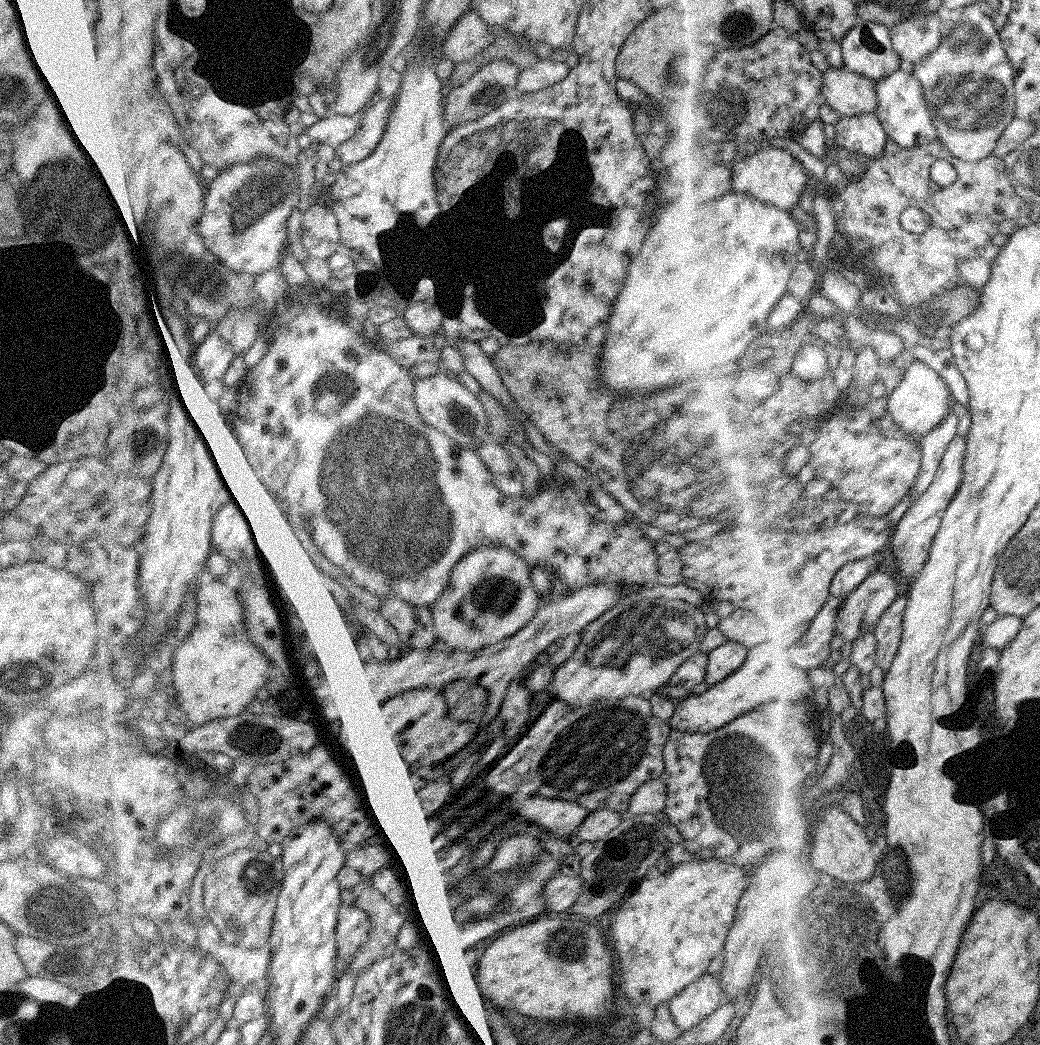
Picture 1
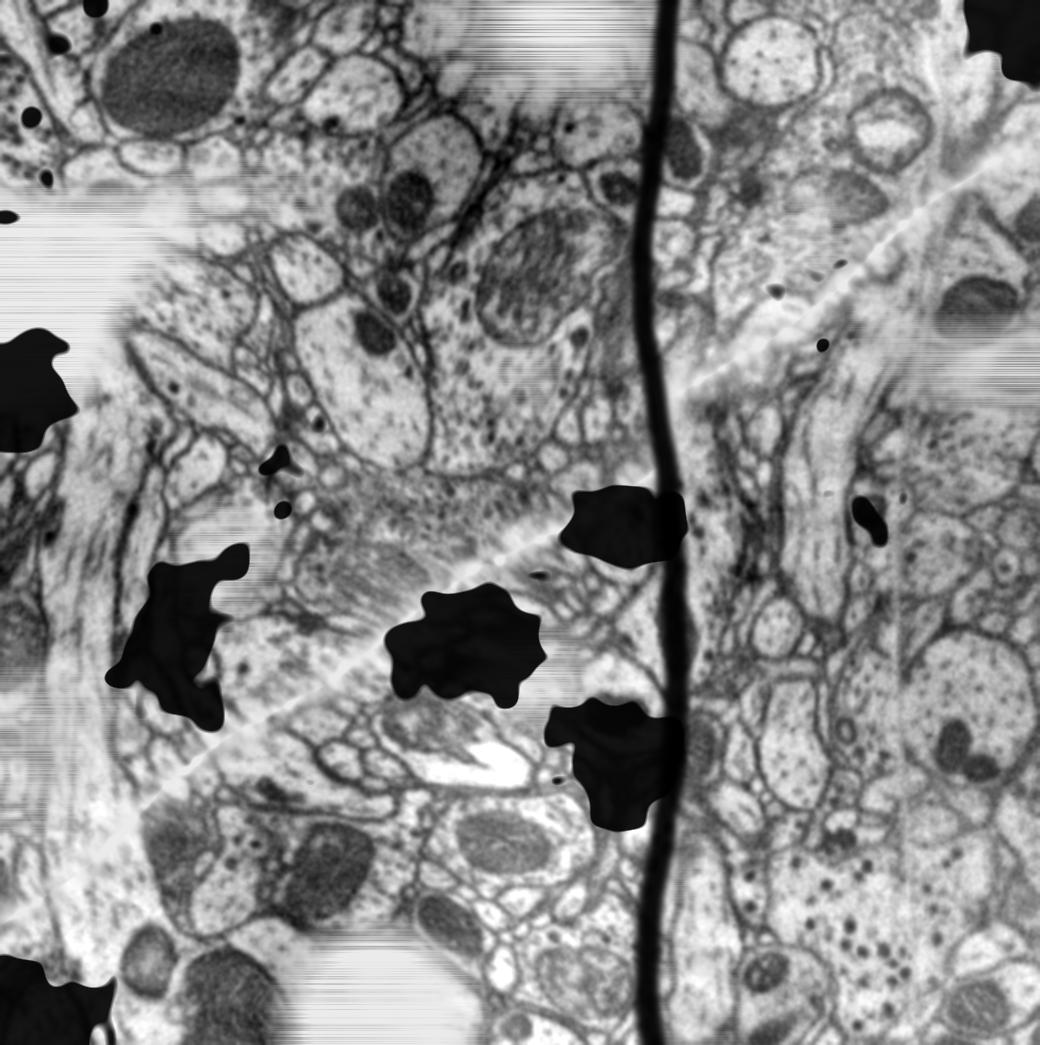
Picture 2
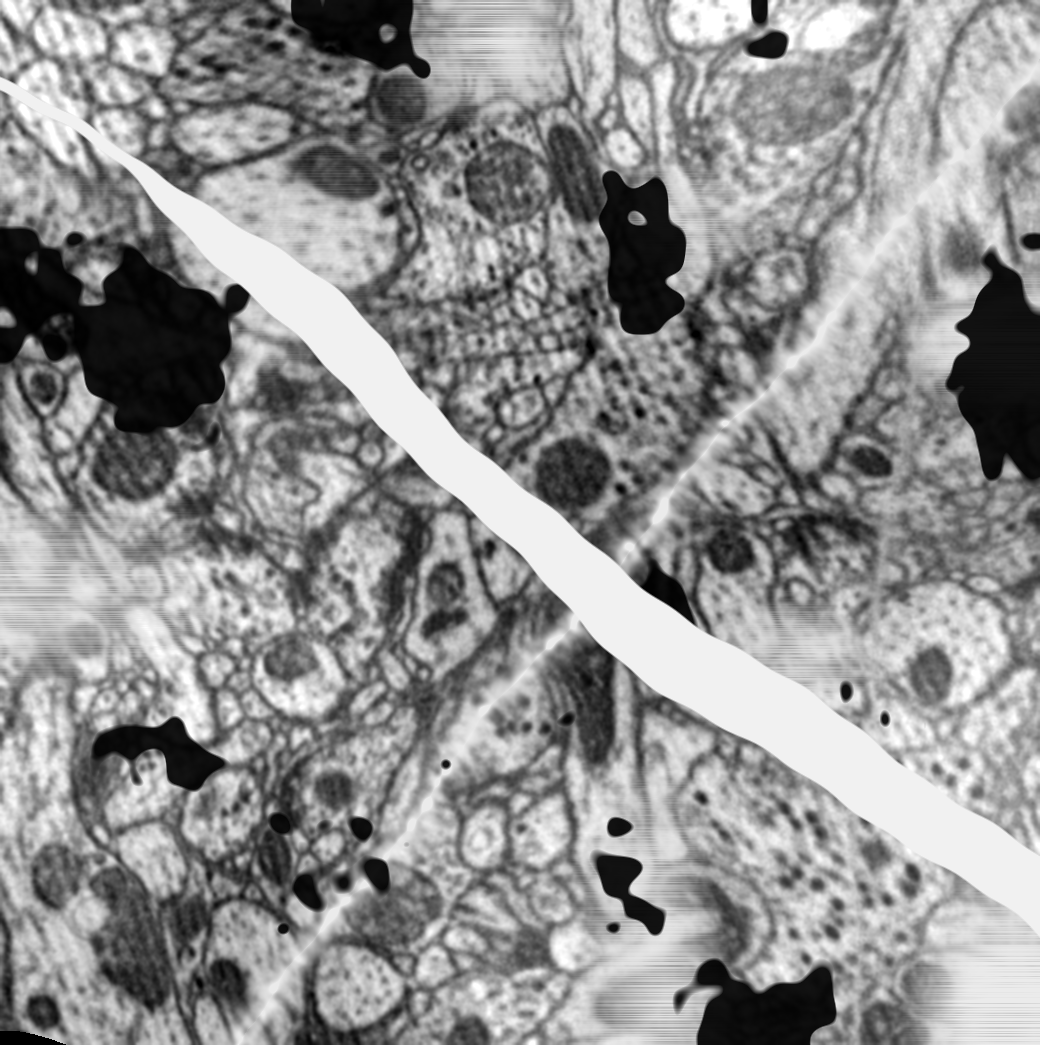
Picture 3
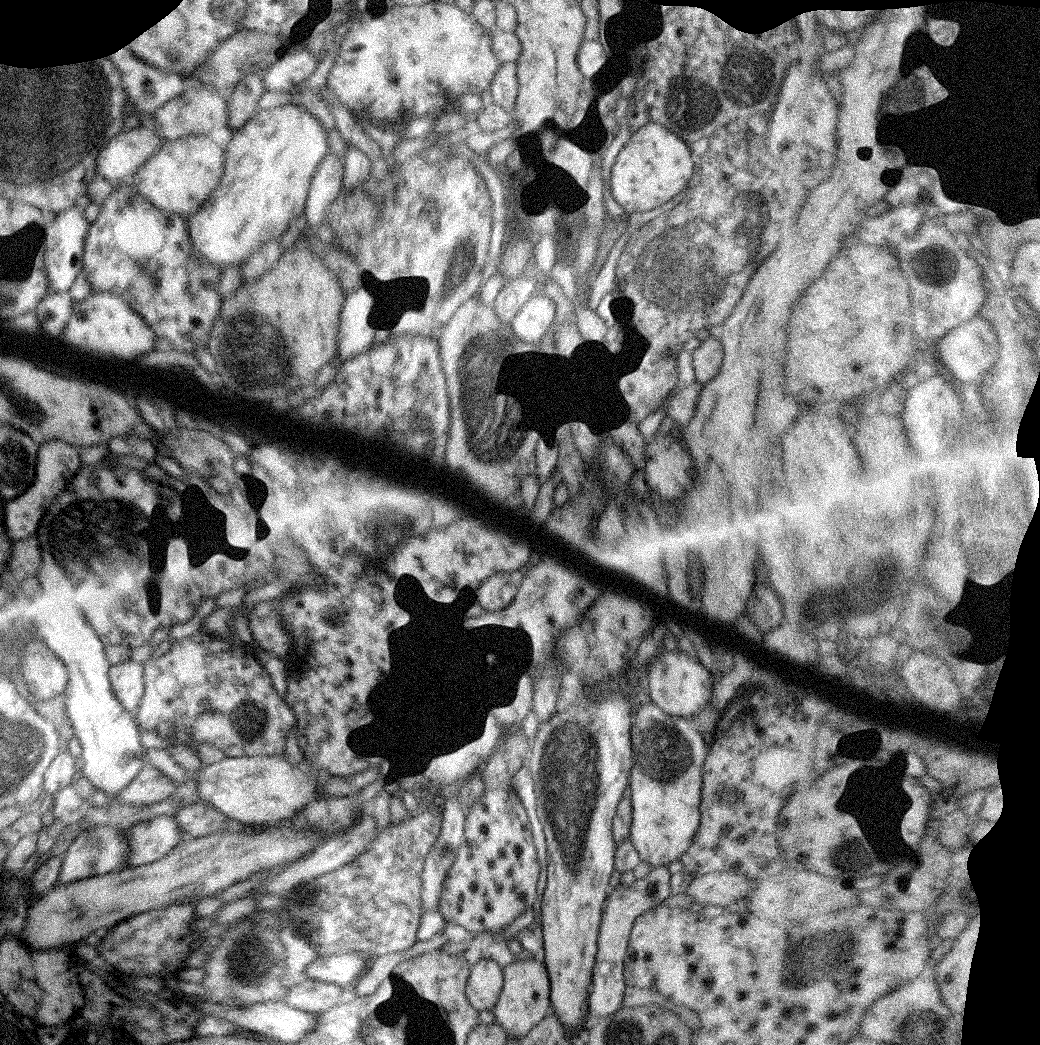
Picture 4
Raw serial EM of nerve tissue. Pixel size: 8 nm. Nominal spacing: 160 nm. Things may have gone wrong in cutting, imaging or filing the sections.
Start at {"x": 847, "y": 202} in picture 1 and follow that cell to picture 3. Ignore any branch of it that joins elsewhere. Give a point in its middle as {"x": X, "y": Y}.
{"x": 37, "y": 205}

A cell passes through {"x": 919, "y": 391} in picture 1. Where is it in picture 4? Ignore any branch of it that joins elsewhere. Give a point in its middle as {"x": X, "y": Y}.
{"x": 57, "y": 462}

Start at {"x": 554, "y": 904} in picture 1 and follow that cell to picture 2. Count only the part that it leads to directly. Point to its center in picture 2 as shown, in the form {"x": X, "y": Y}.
{"x": 502, "y": 969}

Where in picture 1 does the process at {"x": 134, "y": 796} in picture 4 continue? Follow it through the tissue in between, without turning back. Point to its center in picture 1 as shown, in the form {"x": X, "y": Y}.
{"x": 738, "y": 626}

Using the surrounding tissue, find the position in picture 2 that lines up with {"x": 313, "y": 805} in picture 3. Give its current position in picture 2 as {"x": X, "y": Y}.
{"x": 479, "y": 859}

